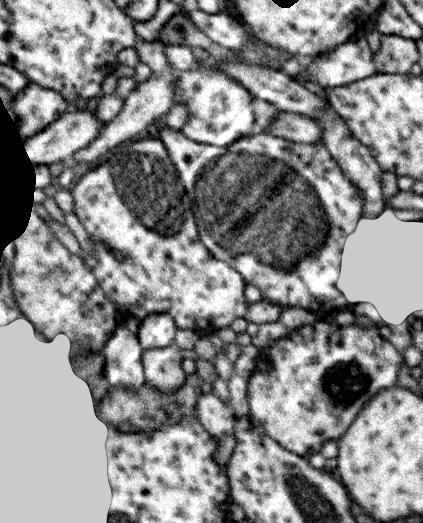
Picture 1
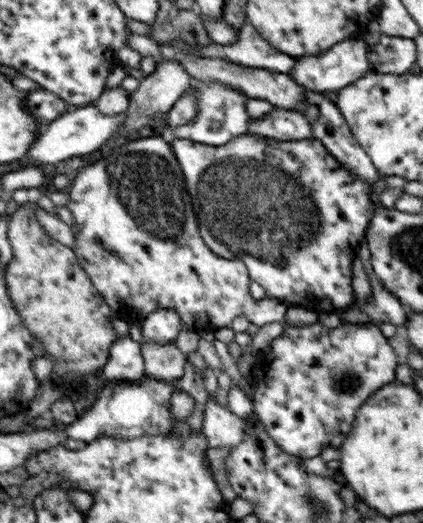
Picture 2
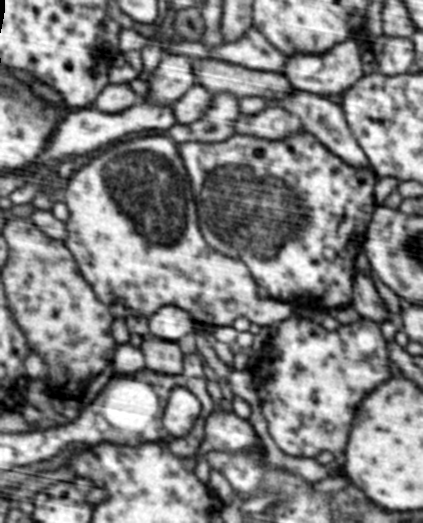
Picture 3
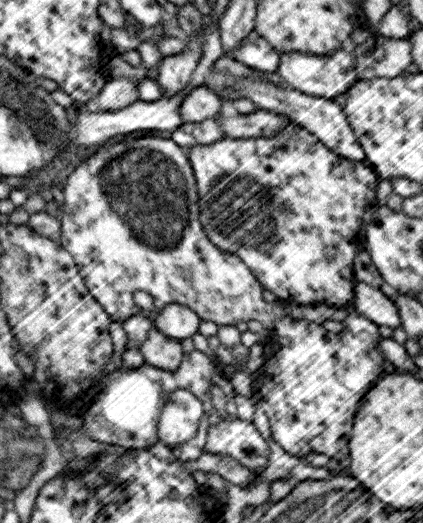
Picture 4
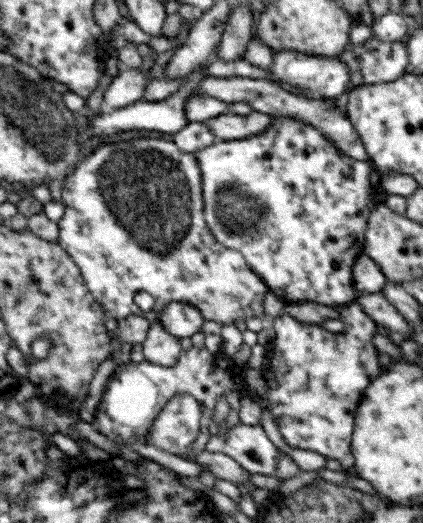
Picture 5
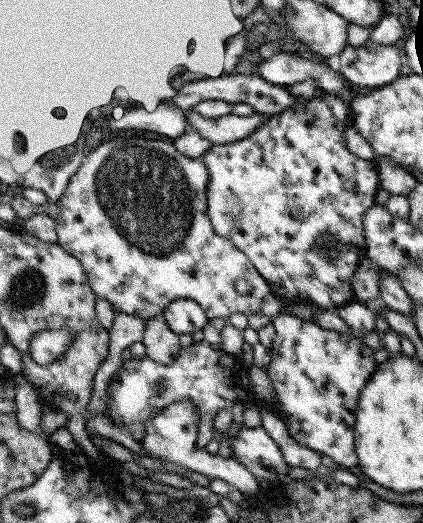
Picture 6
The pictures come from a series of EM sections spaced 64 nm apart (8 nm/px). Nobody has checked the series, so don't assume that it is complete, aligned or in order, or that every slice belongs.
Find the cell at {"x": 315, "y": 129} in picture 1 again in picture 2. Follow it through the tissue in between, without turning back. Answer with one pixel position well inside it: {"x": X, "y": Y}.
{"x": 283, "y": 125}

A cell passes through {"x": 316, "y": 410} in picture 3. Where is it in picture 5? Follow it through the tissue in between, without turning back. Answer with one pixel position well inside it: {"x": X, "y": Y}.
{"x": 316, "y": 378}

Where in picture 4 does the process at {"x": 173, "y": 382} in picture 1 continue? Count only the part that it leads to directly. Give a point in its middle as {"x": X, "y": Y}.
{"x": 162, "y": 352}

